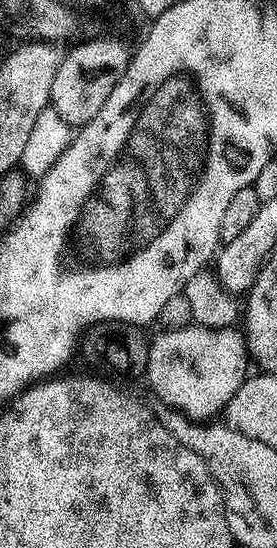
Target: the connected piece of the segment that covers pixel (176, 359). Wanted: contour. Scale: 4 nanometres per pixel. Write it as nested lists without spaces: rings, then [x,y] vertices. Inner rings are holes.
[[[188,325],[172,331],[163,329],[158,333],[160,335],[155,340],[150,340],[145,372],[145,380],[156,400],[183,411],[191,419],[214,420],[249,375],[247,341],[242,330]]]

